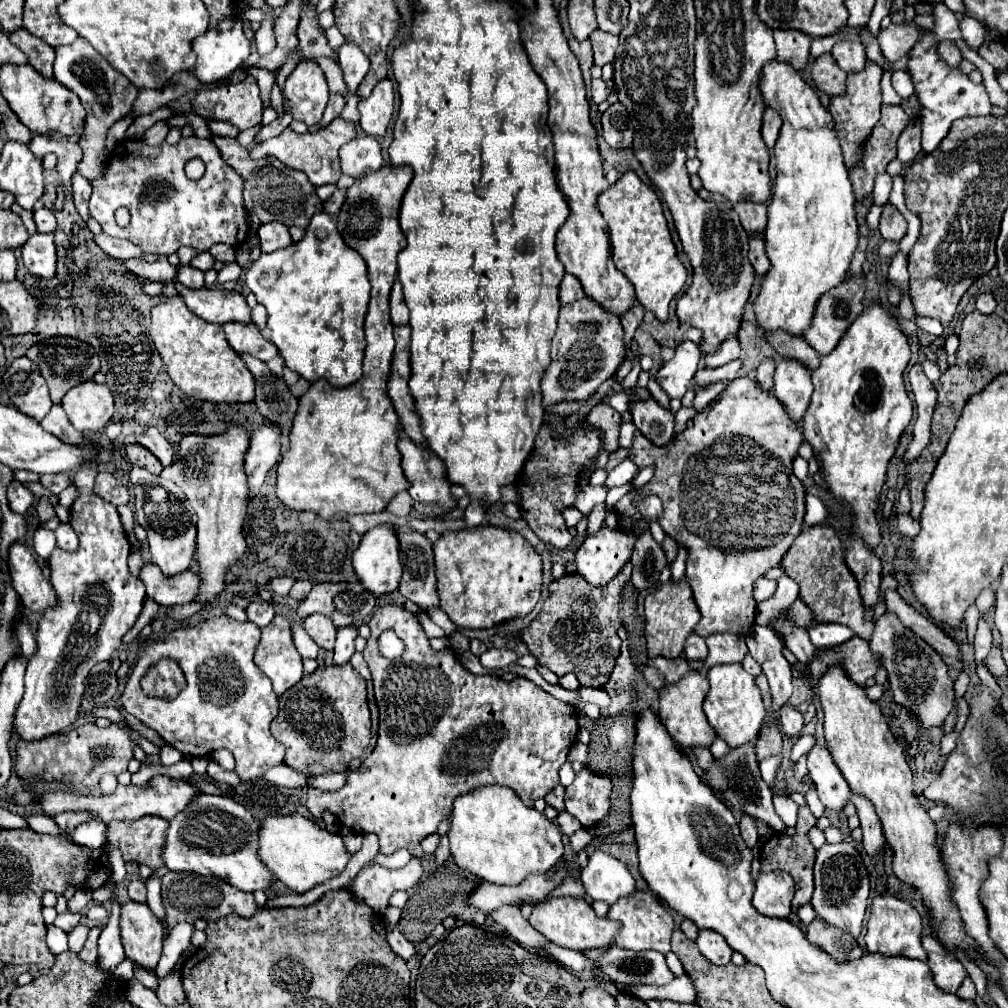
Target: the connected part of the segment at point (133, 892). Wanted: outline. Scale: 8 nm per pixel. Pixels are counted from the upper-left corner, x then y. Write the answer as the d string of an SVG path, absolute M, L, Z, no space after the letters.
M132 880L128 884L128 894L134 902L146 902L146 882L144 880Z

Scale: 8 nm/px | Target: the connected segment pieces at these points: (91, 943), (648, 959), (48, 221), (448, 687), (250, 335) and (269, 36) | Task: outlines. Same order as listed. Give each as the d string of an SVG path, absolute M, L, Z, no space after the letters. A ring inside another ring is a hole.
M94 926L94 928L90 930L88 942L86 942L86 946L82 948L82 952L80 952L80 958L82 958L84 962L96 962L96 960L98 960L98 938L100 938L100 932L102 932L100 926Z
M610 944L606 956L598 962L604 974L622 984L656 984L664 986L676 976L660 952L634 952Z
M48 208L34 210L34 222L38 226L38 232L54 232L56 230L56 218Z
M388 604L378 608L368 626L372 634L362 654L372 672L374 696L380 708L378 744L362 762L362 768L348 774L346 786L338 792L308 788L306 806L316 820L320 820L324 810L330 810L350 830L374 832L380 838L380 852L392 854L410 842L420 842L424 836L434 834L440 820L450 818L454 798L474 788L492 784L508 786L532 808L536 798L544 798L558 784L558 770L566 762L566 754L578 734L576 712L570 704L556 700L526 678L506 682L496 674L472 674L462 666L452 648L432 650L414 614L404 606ZM388 628L406 644L404 656L396 662L386 660L378 652L376 640Z
M228 322L228 324L224 324L224 334L226 334L228 344L238 354L256 356L262 362L268 362L278 354L274 344L270 340L266 340L254 326L242 326L238 322Z
M264 20L262 28L256 32L256 48L260 56L270 54L276 48L276 40L274 40L274 32L272 32L272 20Z

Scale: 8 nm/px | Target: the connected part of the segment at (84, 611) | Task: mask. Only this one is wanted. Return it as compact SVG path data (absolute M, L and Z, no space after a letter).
M86 466L80 468L74 476L74 484L78 486L80 494L76 502L70 508L70 526L78 534L80 548L76 552L64 552L56 548L52 556L48 558L52 576L50 582L54 590L58 592L58 606L52 610L46 610L40 624L38 624L38 652L28 660L26 668L26 692L24 698L16 710L16 720L14 720L14 732L20 734L24 740L40 740L50 734L58 734L66 730L78 716L78 706L84 694L84 680L92 666L98 662L110 660L112 654L122 646L122 636L134 626L138 614L142 612L142 604L146 598L146 588L142 580L134 578L128 572L128 554L130 554L130 542L128 536L120 524L120 516L116 506L110 502L102 500L92 492L94 478L96 478L96 468Z

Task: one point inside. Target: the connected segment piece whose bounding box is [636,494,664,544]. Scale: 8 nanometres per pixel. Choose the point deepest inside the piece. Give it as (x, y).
(650, 507)

